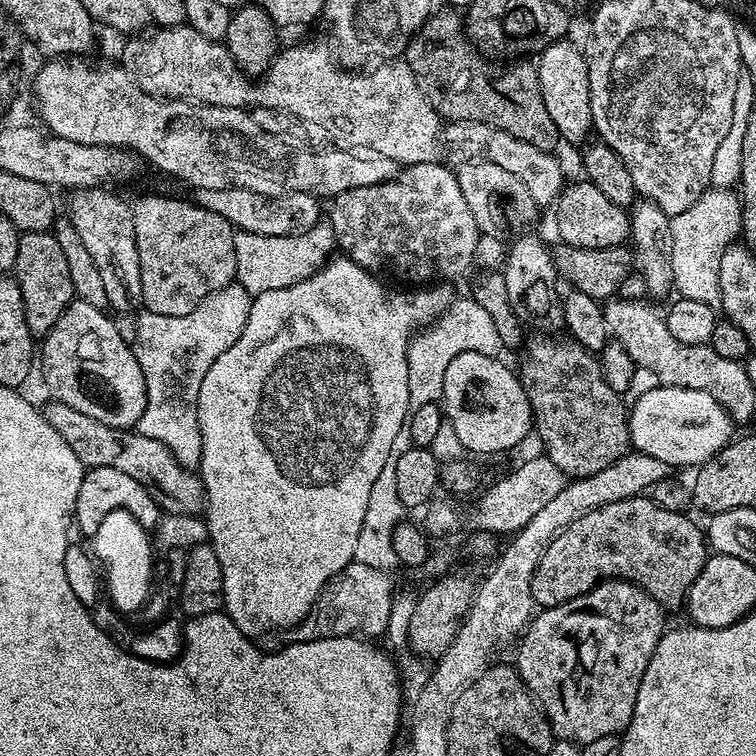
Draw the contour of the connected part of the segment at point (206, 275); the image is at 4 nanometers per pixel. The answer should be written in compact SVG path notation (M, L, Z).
M144 196L132 204L132 221L142 270L140 299L147 311L163 316L190 314L202 298L235 281L234 229L222 214L214 214L195 202Z

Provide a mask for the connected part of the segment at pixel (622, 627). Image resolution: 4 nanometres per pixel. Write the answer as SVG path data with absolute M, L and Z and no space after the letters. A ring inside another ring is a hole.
M602 580L596 587L584 592L578 598L574 598L570 602L562 602L553 608L537 611L533 615L530 623L519 637L520 649L516 652L514 667L520 674L520 681L531 692L532 699L536 701L540 711L544 713L544 717L548 719L548 724L552 727L552 735L556 740L568 740L571 744L583 746L594 742L594 738L606 738L607 736L616 736L623 733L632 717L642 674L646 674L646 666L666 631L664 612L665 609L661 604L654 598L650 598L650 594L646 594L636 584L632 584L628 580Z

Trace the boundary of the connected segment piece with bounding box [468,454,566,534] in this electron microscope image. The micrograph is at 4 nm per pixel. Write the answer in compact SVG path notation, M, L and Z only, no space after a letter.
M543 454L532 456L529 460L524 460L513 472L505 474L501 480L496 480L480 497L476 500L476 505L468 512L468 520L476 527L475 531L480 534L493 534L492 532L508 532L515 534L546 506L546 502L551 502L562 490L566 483L566 477L550 458Z

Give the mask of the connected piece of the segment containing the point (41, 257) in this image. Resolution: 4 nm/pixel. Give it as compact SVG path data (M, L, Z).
M51 231L25 232L18 242L18 262L14 269L14 279L22 290L22 306L26 314L26 326L30 326L33 338L43 338L62 318L66 306L75 297L74 282L70 282L70 270L66 266L66 254L58 246L58 238Z

